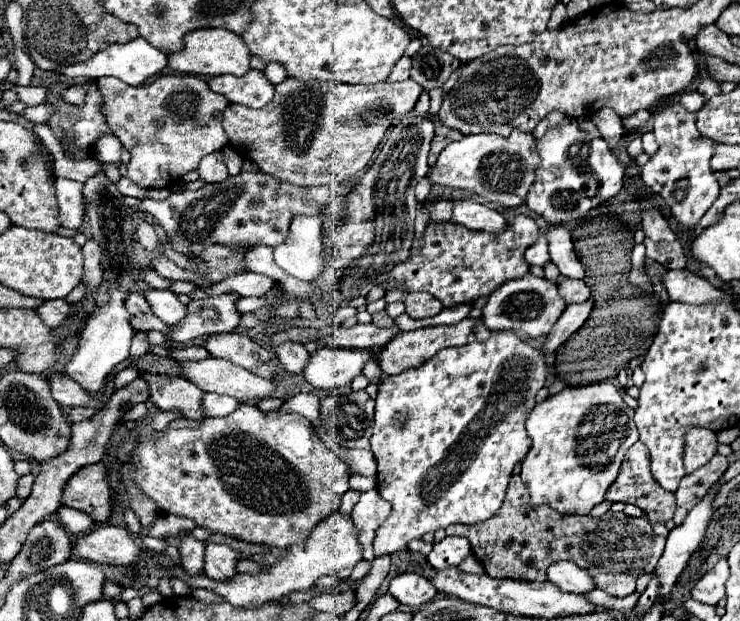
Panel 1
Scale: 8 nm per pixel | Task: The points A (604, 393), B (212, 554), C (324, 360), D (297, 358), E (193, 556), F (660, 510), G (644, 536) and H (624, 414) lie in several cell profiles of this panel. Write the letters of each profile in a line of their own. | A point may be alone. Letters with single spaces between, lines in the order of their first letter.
A H
B
C
D
E
F
G

